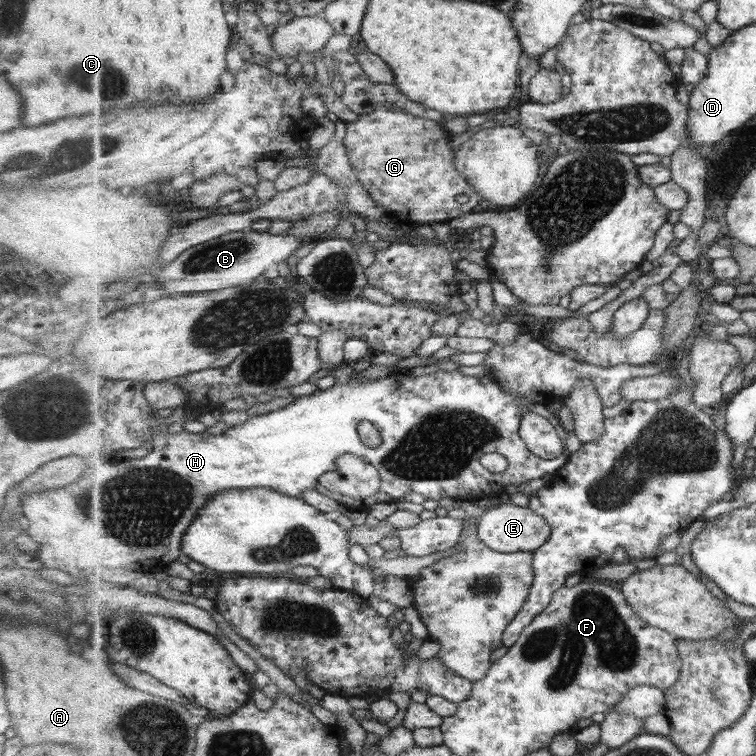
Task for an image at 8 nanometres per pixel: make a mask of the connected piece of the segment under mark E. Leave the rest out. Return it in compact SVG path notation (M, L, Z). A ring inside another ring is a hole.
M507 501L507 503L495 503L483 512L479 517L477 532L479 539L497 552L535 552L548 542L552 528L548 520L533 509L515 506L515 502L512 504L511 501Z

